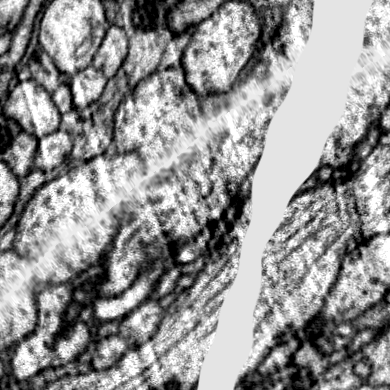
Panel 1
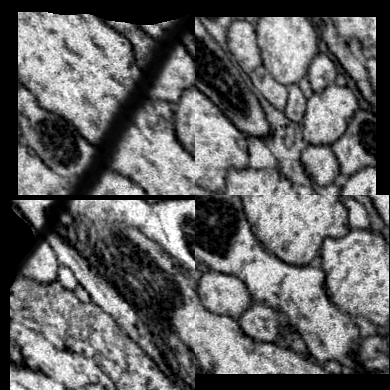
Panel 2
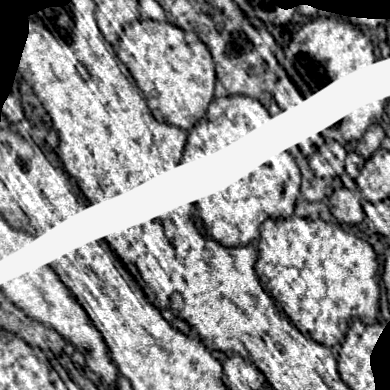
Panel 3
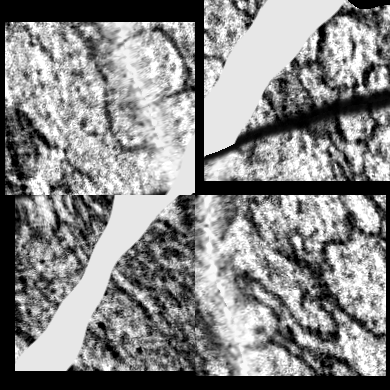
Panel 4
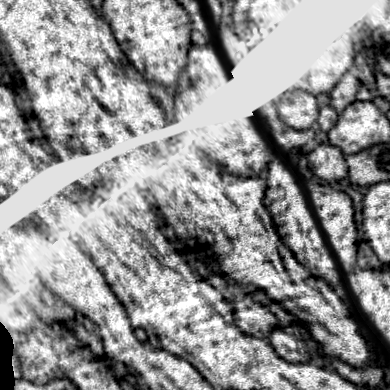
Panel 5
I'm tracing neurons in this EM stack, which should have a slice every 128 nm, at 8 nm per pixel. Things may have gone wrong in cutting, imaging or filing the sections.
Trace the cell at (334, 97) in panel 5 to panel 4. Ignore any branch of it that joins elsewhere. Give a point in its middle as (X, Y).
(378, 79)

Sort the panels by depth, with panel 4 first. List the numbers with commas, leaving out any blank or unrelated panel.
4, 2, 1, 5, 3

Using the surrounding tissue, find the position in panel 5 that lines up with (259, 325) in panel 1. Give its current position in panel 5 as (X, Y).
(160, 311)

